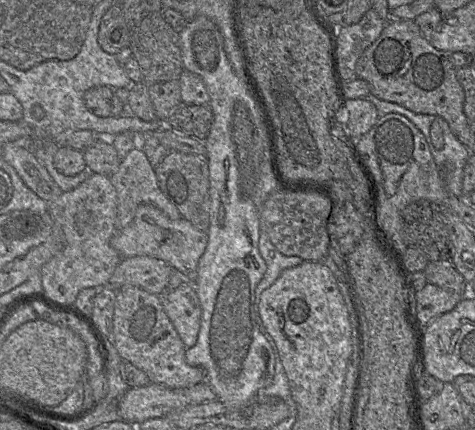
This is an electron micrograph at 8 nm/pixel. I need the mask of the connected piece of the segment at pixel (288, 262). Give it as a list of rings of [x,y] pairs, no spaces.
[[[260,230],[258,249],[266,263],[266,272],[255,289],[257,307],[260,295],[277,280],[283,270],[298,266],[304,261],[297,256],[281,254],[264,230]]]

